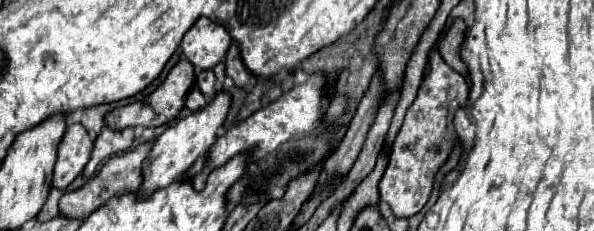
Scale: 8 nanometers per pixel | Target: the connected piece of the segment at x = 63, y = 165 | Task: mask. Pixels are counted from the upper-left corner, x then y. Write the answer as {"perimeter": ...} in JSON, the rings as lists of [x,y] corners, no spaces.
{"perimeter":[[[70,124],[58,146],[58,160],[54,166],[52,186],[66,188],[82,172],[92,152],[92,140],[82,124]]]}

